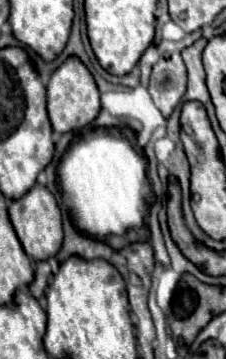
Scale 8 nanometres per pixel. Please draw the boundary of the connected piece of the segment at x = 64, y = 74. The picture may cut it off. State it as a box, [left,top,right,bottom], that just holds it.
[47,58,101,134]

